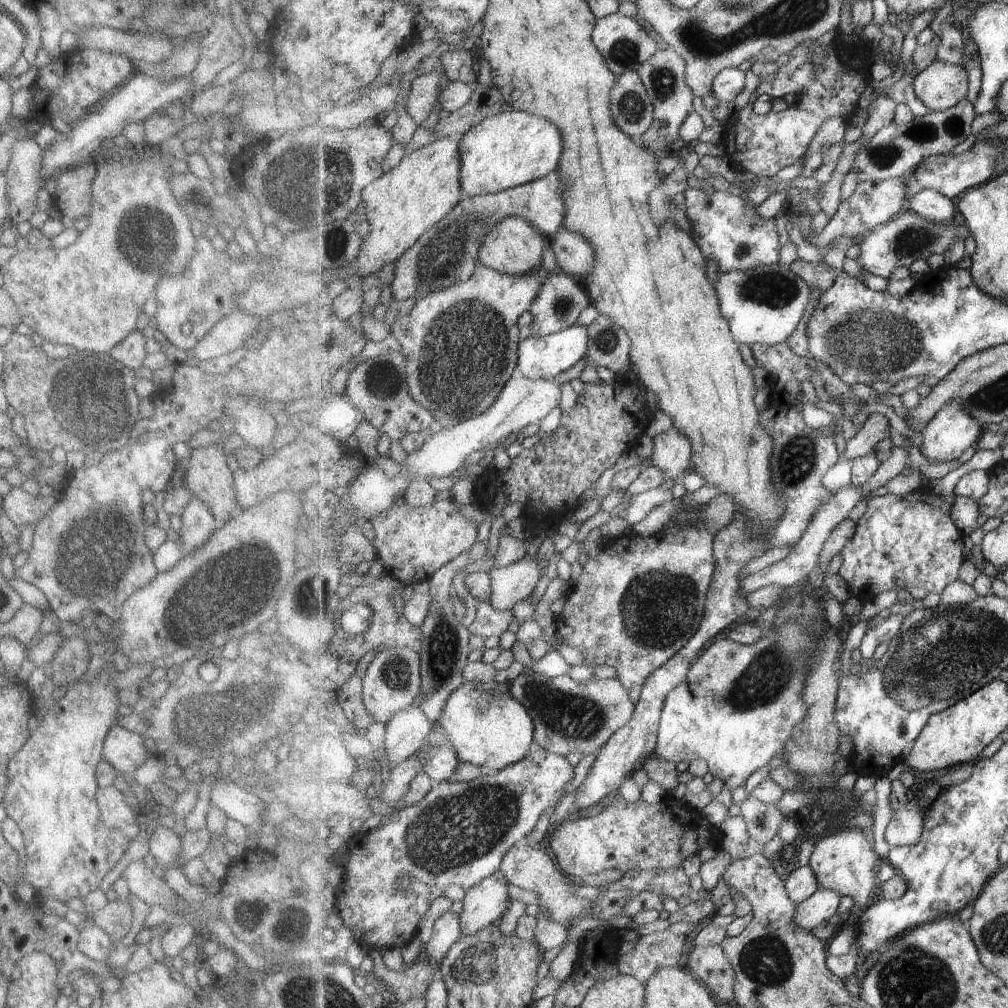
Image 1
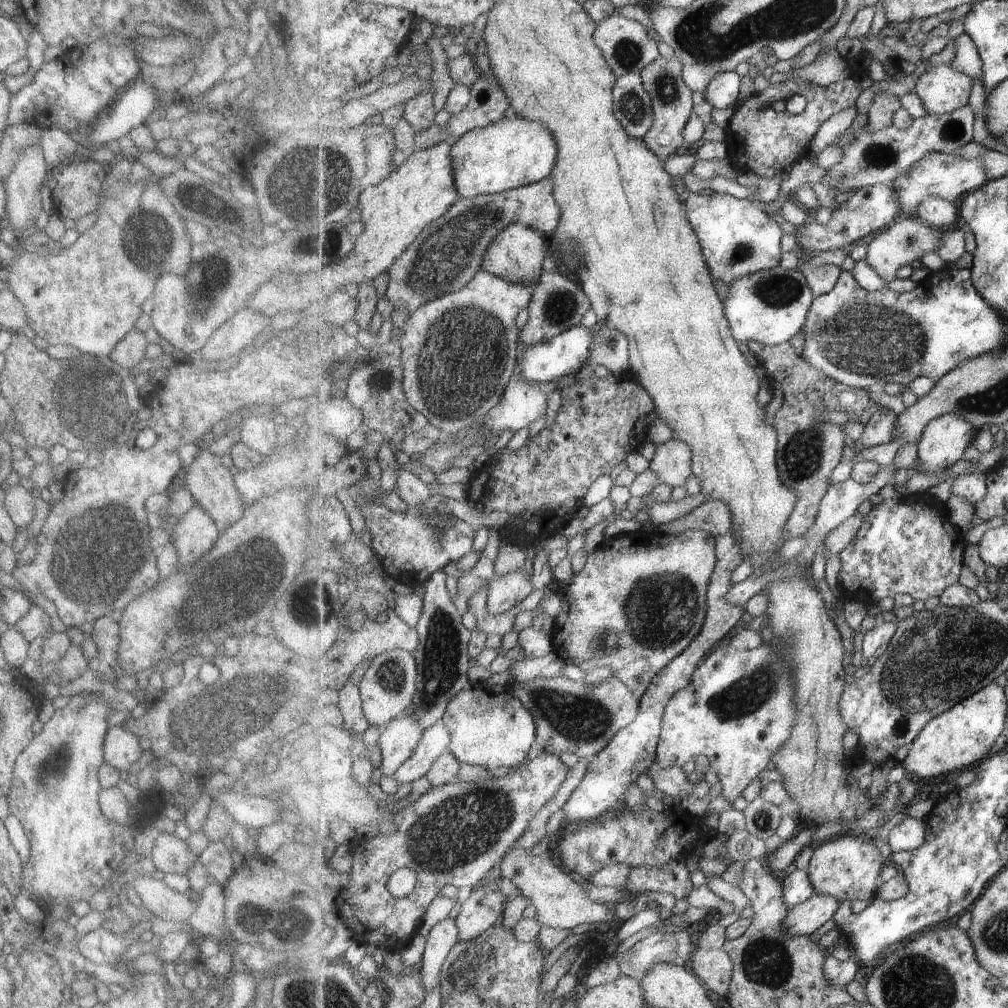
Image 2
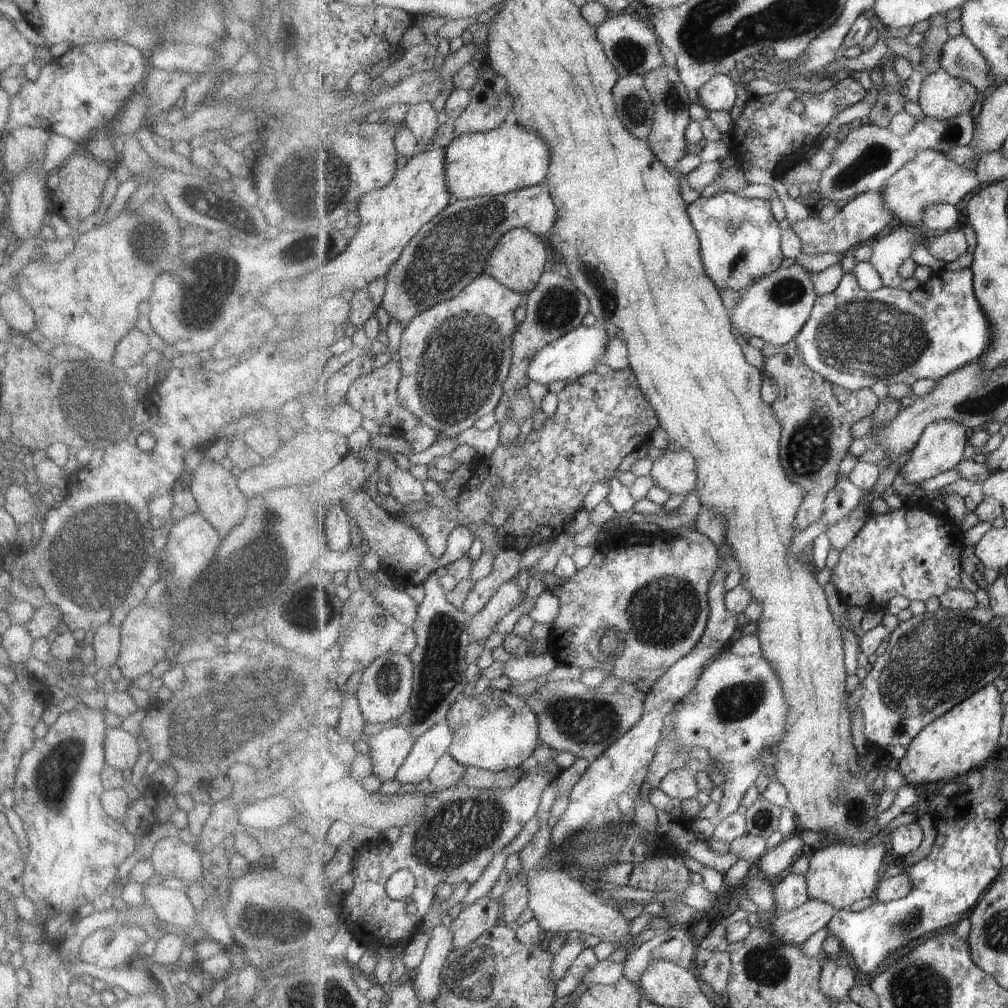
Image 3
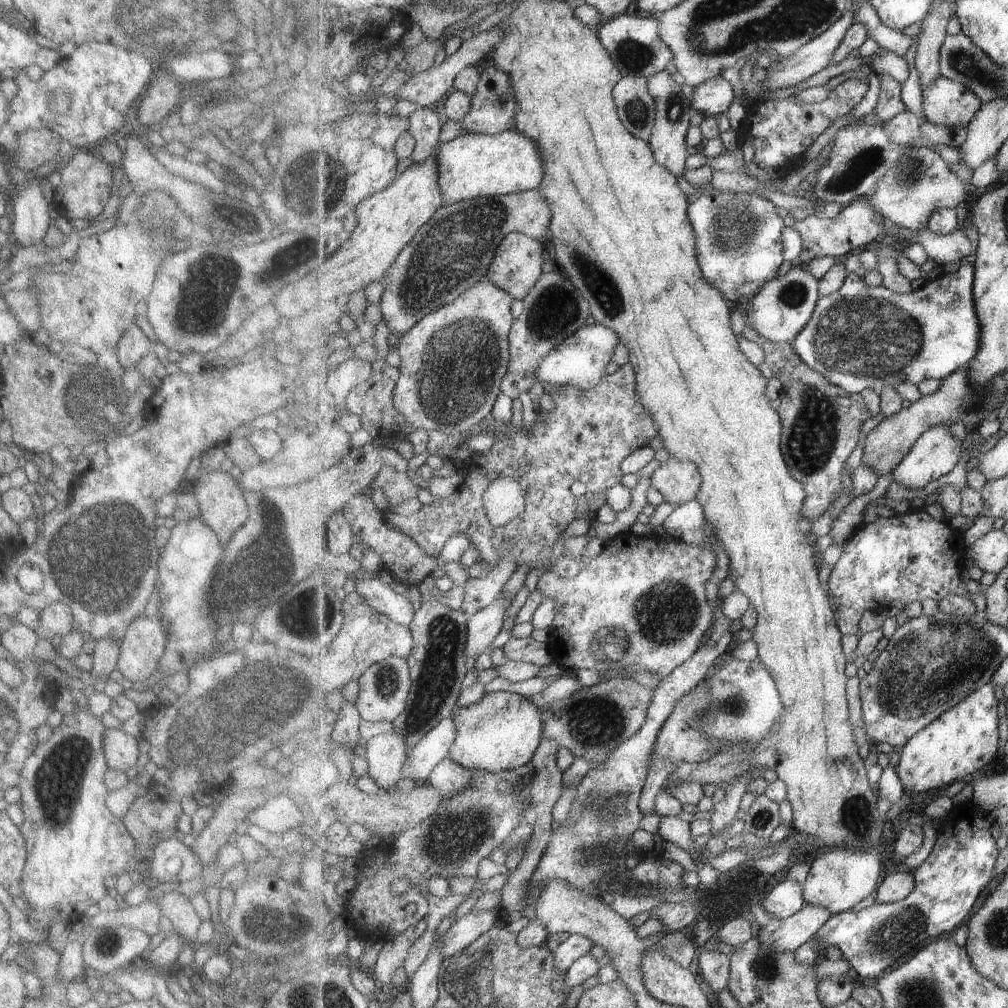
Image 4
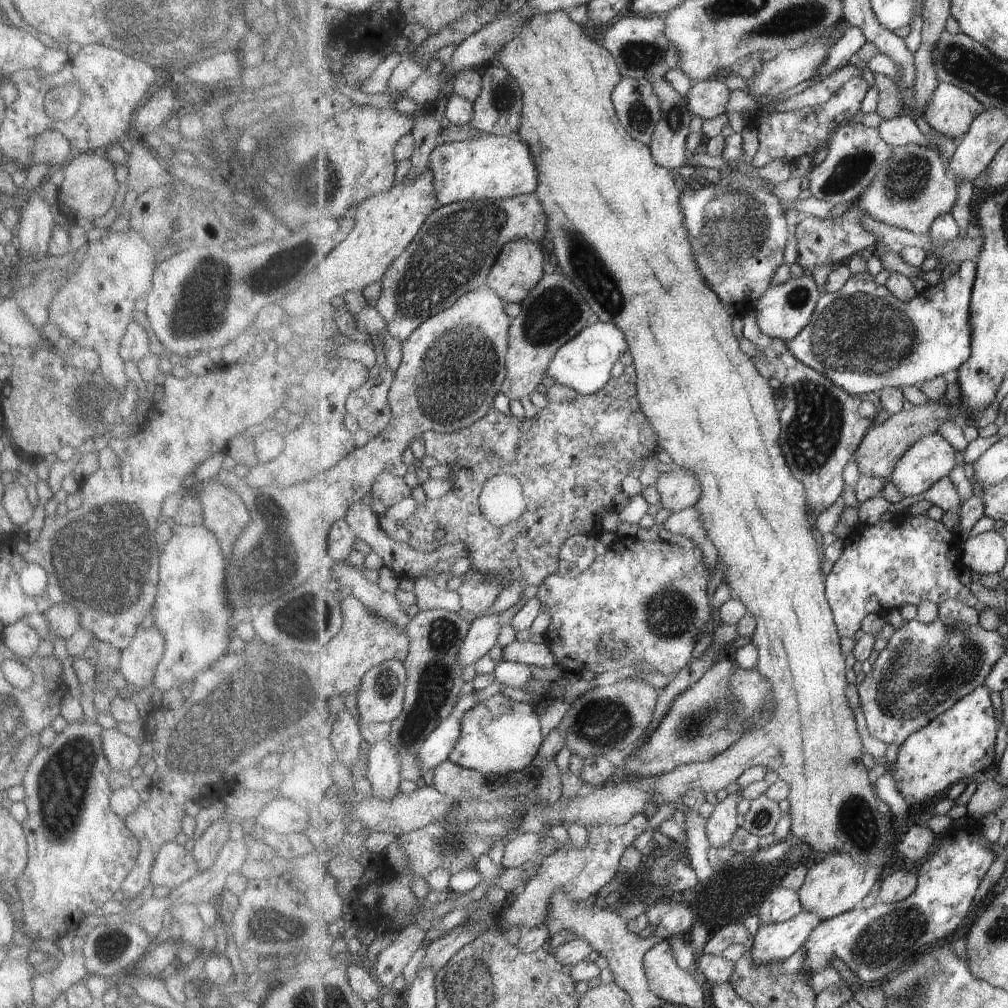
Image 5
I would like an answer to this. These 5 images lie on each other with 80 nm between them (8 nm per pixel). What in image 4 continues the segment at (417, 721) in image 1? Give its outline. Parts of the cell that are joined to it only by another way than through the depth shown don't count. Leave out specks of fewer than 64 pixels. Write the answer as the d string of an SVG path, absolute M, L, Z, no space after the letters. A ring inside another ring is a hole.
M397 732L377 735L364 744L369 745L366 754L369 776L379 784L380 793L391 791L403 779L403 767L408 759L404 737Z

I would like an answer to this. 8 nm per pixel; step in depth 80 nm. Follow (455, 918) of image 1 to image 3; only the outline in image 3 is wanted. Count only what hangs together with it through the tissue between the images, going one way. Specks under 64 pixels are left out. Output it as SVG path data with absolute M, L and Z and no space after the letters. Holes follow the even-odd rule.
M437 925L430 933L424 958L412 981L422 1004L434 1003L439 998L441 973L449 953L453 950L454 934L451 926Z

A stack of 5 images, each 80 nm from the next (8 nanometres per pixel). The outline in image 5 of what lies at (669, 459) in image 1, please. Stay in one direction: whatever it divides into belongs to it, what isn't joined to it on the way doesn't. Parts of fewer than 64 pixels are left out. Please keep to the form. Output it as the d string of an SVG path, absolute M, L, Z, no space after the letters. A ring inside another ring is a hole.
M675 464L670 472L659 476L655 487L660 494L657 506L667 509L672 515L696 507L702 496L702 487L696 477Z

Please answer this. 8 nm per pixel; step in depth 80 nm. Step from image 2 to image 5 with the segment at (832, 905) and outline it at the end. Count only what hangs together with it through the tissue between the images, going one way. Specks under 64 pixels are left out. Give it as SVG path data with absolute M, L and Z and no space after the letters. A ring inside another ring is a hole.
M802 911L795 918L776 924L759 922L750 952L761 965L783 962L804 947L823 918L817 912Z

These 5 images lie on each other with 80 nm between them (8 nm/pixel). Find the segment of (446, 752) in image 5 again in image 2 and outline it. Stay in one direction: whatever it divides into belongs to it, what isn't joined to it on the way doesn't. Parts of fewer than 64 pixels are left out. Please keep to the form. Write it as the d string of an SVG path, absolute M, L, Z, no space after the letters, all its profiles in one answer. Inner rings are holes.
M442 720L425 729L416 751L395 772L394 780L403 784L426 776L436 760L449 749L451 741L450 730Z

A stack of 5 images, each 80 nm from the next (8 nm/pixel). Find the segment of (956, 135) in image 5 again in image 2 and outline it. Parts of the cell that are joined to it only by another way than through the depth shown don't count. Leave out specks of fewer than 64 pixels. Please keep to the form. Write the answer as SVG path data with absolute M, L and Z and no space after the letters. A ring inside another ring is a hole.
M949 63L929 66L917 80L915 91L929 115L947 115L970 104L974 78L954 69Z

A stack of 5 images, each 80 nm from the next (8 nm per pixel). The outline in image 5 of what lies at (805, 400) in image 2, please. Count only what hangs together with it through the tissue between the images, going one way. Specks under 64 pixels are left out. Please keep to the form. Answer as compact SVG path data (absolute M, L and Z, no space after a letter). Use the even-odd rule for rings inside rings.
M751 309L746 314L740 316L739 334L748 339L756 348L757 356L755 360L756 368L760 374L768 379L777 379L781 385L781 392L786 403L785 409L780 412L780 420L783 425L781 434L781 447L785 450L785 457L788 466L792 469L793 475L804 485L806 496L809 500L809 507L815 512L824 512L827 508L833 507L841 500L845 480L843 480L843 470L847 462L854 460L857 450L860 448L865 436L868 435L873 427L874 420L863 418L859 414L859 406L863 402L870 401L877 409L882 407L882 401L877 394L853 395L846 392L843 388L836 386L823 374L817 372L808 365L800 362L790 351L785 341L772 338L761 331L758 324L758 312Z

